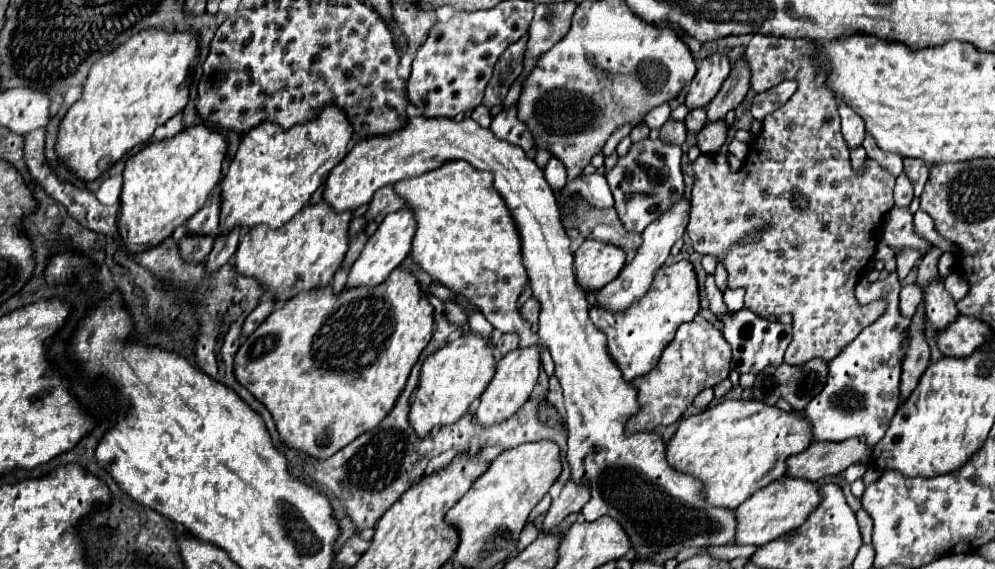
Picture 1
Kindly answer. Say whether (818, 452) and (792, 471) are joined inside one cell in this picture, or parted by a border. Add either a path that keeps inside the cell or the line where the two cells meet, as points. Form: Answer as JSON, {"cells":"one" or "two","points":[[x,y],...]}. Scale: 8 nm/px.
{"cells":"one","points":[[802,459]]}

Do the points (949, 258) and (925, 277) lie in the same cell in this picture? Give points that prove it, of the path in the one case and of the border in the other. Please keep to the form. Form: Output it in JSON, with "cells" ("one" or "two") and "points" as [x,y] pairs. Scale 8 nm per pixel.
{"cells":"two","points":[[940,278],[938,262],[941,258],[941,255],[944,253]]}

